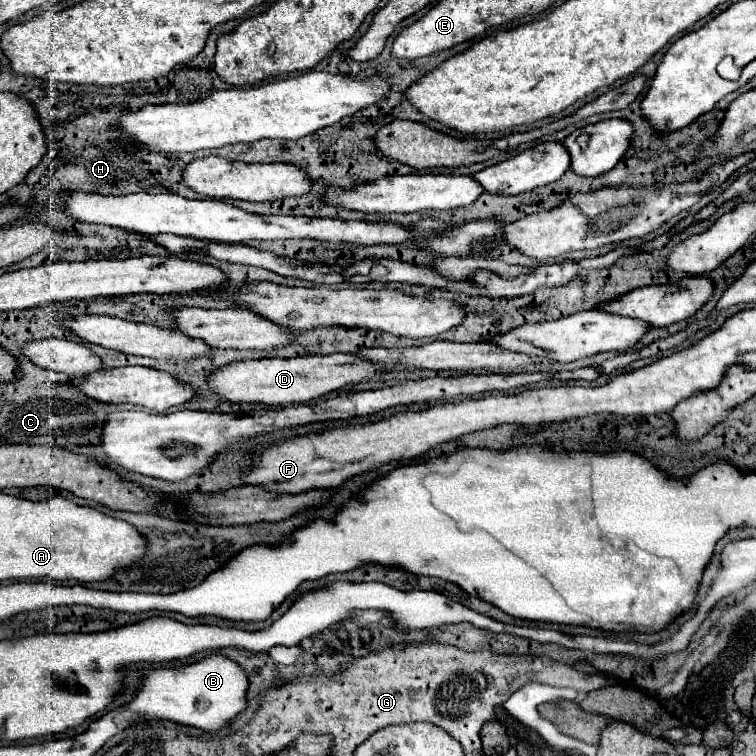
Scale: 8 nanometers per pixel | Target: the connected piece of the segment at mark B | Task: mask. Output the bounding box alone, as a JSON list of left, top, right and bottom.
[131,653,249,731]

